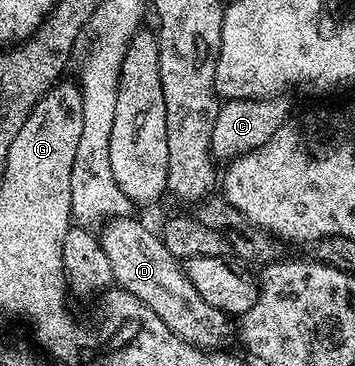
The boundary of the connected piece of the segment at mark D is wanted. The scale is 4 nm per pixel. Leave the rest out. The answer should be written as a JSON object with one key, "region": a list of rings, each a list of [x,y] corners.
{"region":[[[131,216],[119,219],[108,219],[101,228],[101,239],[105,258],[109,258],[109,270],[112,281],[122,291],[133,294],[169,330],[180,336],[185,342],[196,344],[198,348],[208,350],[223,350],[227,343],[233,340],[233,320],[228,313],[217,310],[197,294],[193,282],[189,282],[184,265],[175,259],[169,250],[165,250],[162,239],[155,236],[142,224]]]}

